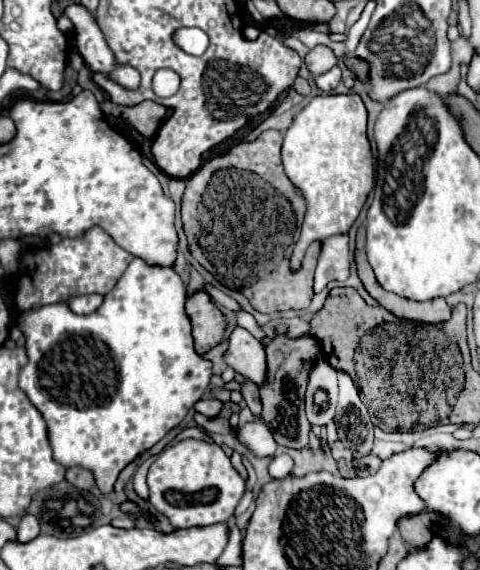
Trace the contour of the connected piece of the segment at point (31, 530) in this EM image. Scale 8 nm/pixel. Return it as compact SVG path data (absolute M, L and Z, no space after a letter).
M29 513L21 515L21 521L17 525L17 541L31 541L39 533L41 533L39 531L39 521Z

